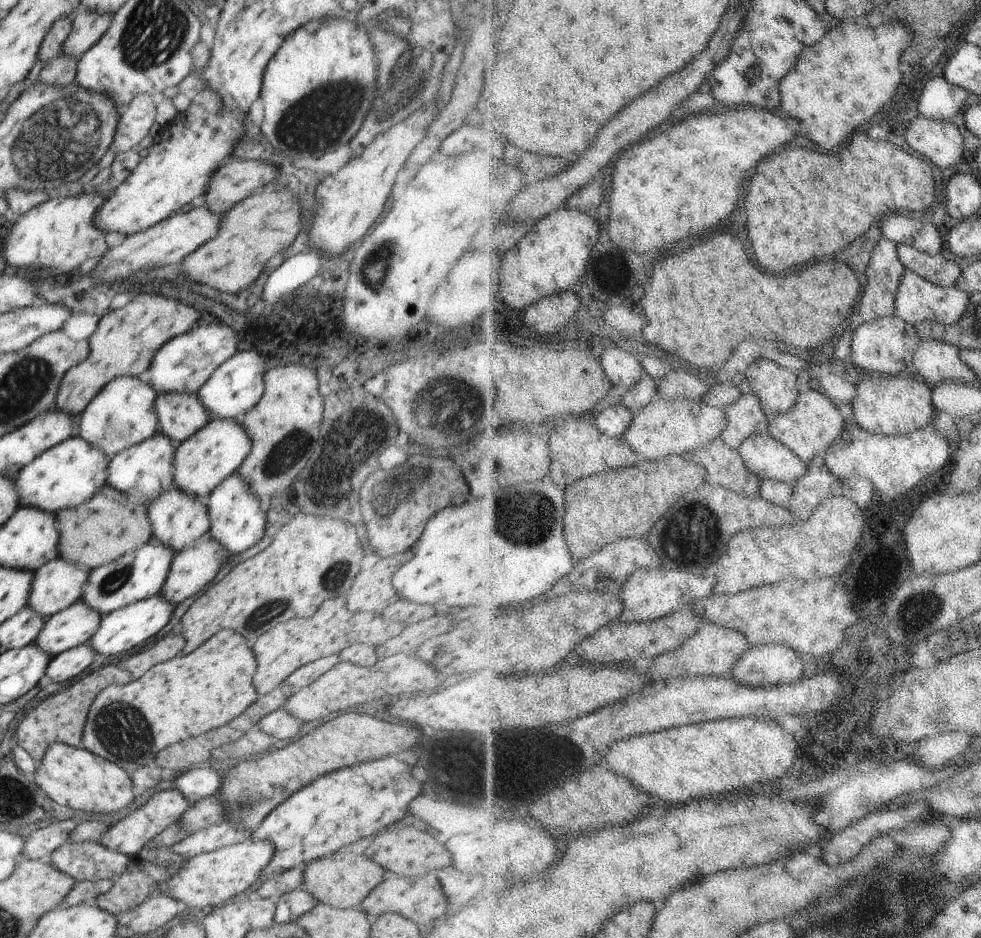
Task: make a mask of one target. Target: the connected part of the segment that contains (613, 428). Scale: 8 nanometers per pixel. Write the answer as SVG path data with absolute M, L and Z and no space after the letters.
M618 399L616 405L605 408L596 418L597 428L607 436L625 437L636 421L636 414Z

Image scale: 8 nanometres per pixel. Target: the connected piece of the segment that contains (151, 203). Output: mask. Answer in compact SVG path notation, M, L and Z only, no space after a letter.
M206 89L200 91L197 96L194 96L188 110L178 113L170 123L160 128L160 132L153 138L153 146L148 149L148 156L141 158L134 172L118 185L110 197L96 210L94 226L104 230L106 234L118 232L128 236L151 228L158 222L176 215L186 204L199 201L208 192L208 182L212 174L221 168L220 162L232 157L235 147L246 130L243 121L241 116L222 108L220 96L216 92Z

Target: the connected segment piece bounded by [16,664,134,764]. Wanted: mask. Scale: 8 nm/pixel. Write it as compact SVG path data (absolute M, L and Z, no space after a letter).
M121 664L108 665L90 672L88 676L76 680L70 688L58 692L42 700L36 708L32 708L18 724L16 737L18 745L37 763L40 764L48 746L55 742L68 744L72 747L82 747L82 734L85 728L86 716L102 690L111 685L126 685L133 682L133 676Z

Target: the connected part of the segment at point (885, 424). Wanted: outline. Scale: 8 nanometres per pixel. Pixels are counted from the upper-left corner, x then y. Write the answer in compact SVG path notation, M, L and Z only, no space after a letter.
M914 371L902 376L870 375L860 382L860 396L856 400L855 420L861 428L881 436L905 436L928 428L934 416L930 402L930 387Z

